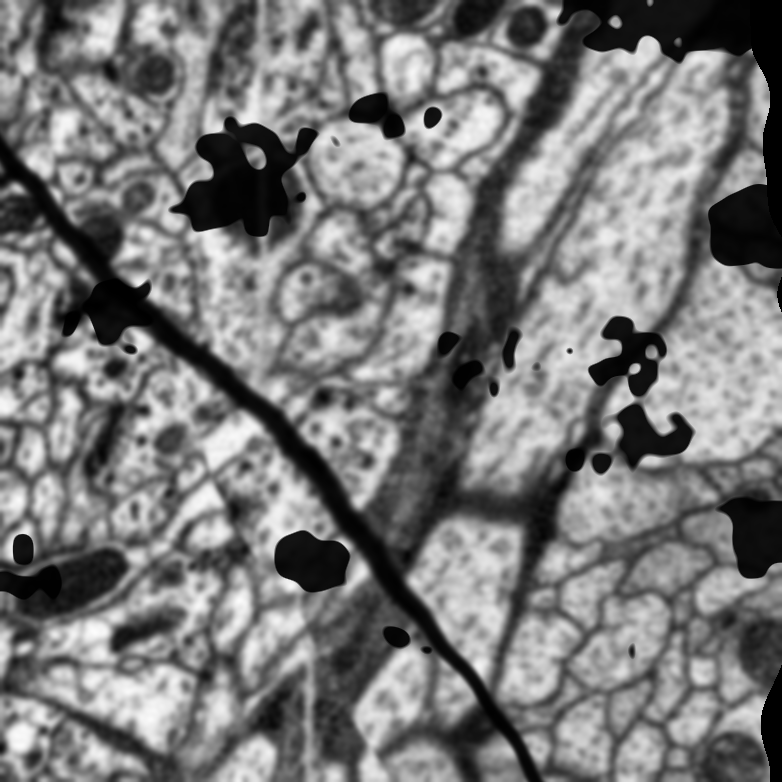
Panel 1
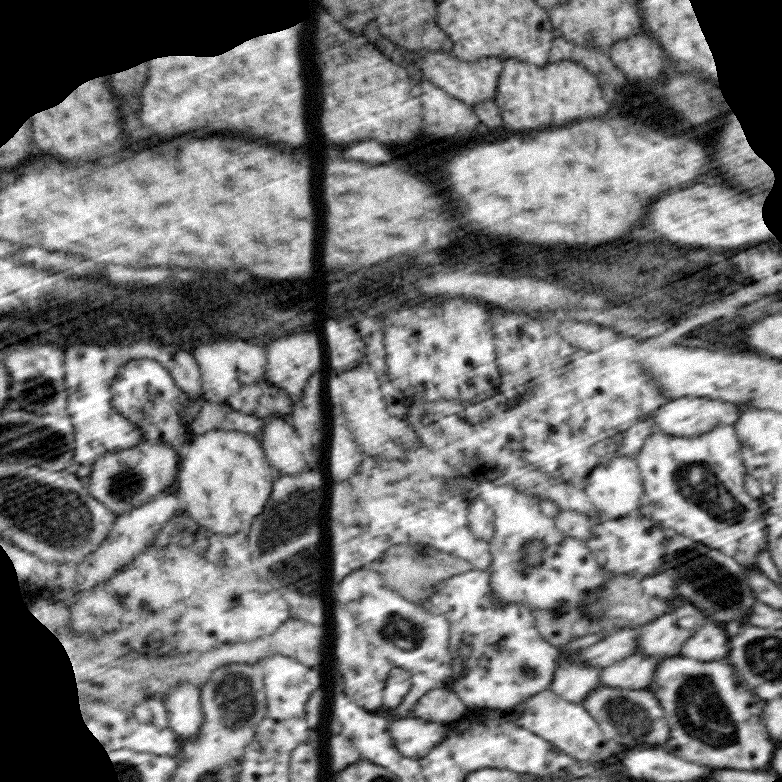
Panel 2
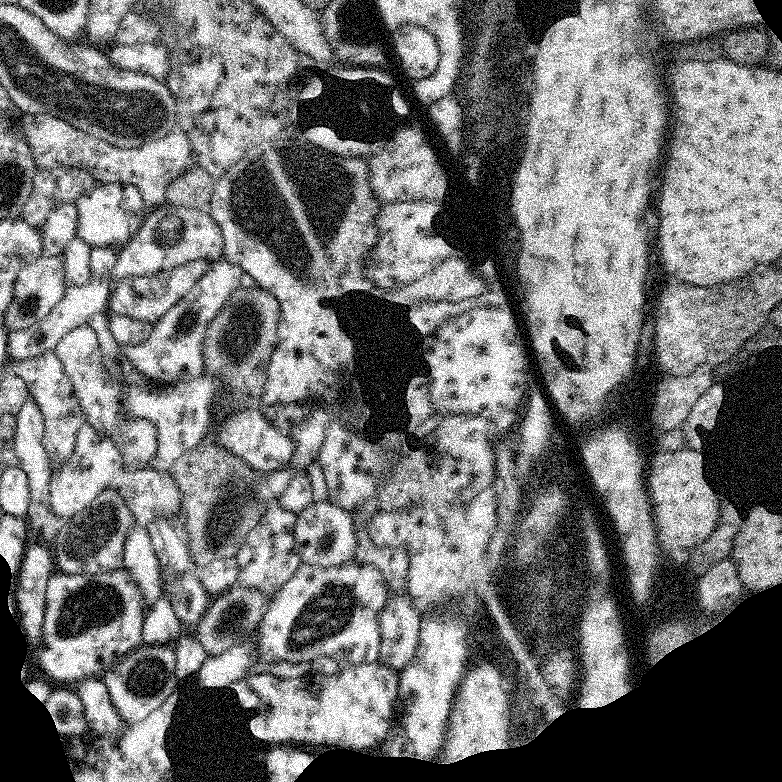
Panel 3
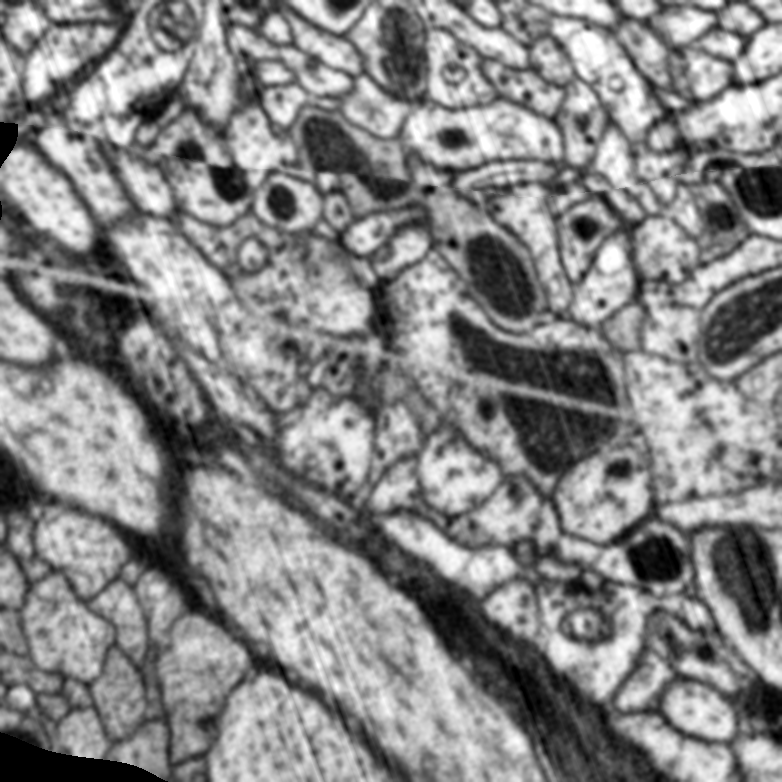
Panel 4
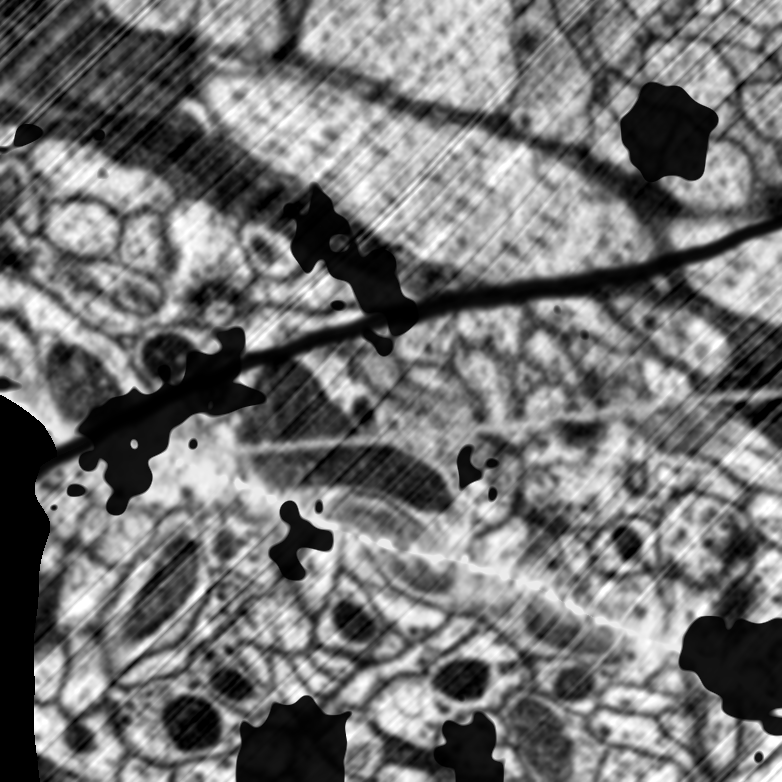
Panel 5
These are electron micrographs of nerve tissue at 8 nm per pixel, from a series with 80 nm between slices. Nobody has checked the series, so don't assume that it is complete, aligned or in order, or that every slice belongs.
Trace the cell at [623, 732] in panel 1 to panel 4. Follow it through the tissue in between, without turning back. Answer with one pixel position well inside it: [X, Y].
[3, 628]

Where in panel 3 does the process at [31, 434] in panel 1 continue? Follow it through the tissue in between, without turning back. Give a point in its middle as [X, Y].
[140, 559]

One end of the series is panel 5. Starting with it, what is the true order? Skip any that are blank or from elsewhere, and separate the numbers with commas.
5, 4, 3, 2, 1

